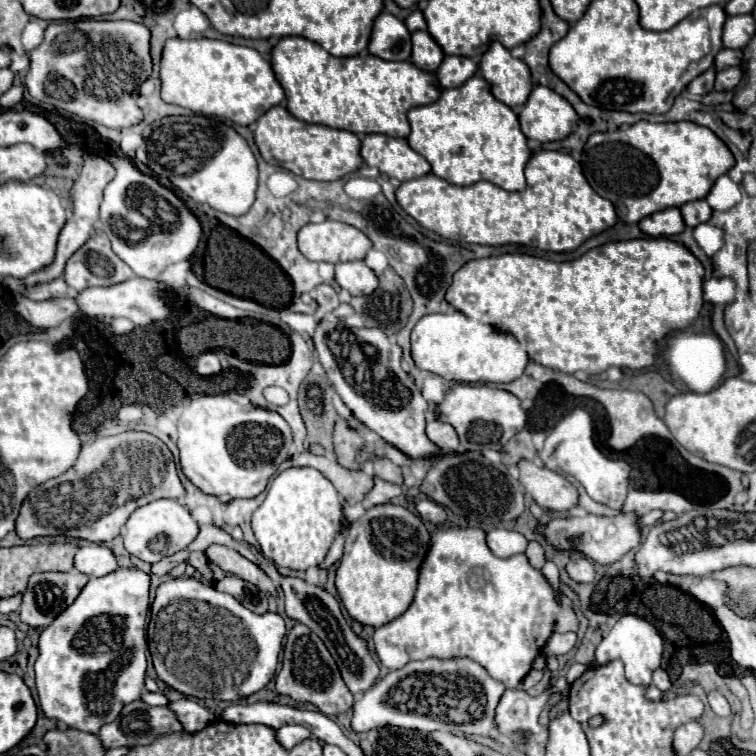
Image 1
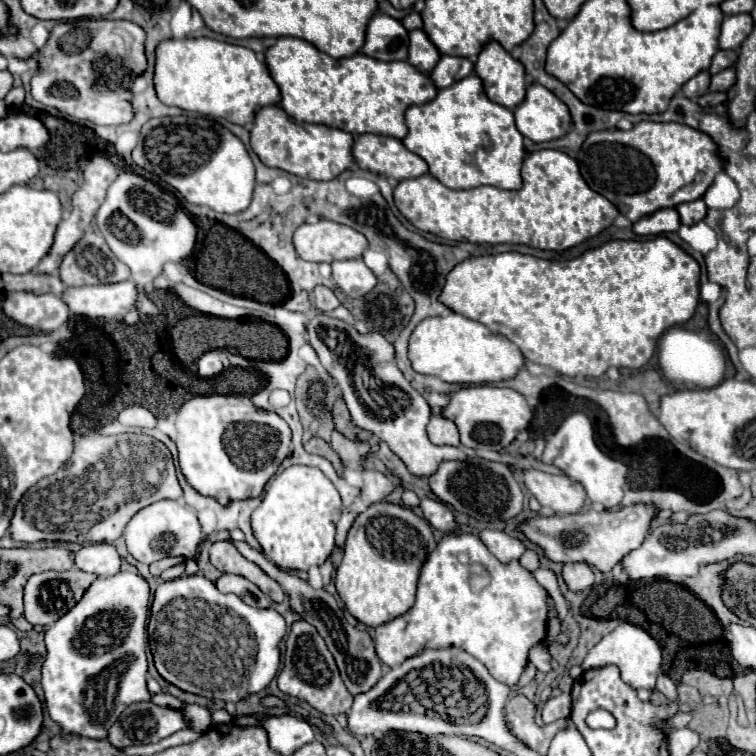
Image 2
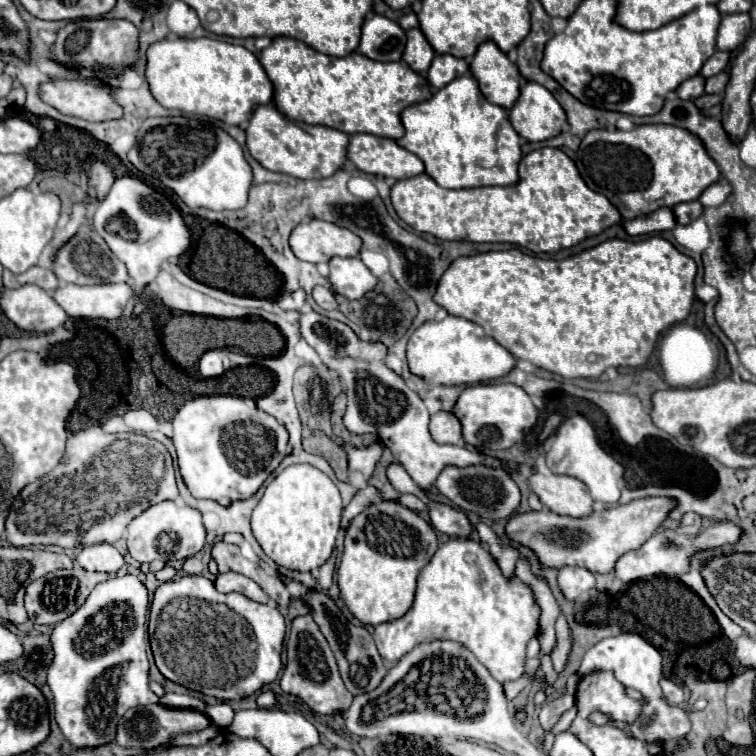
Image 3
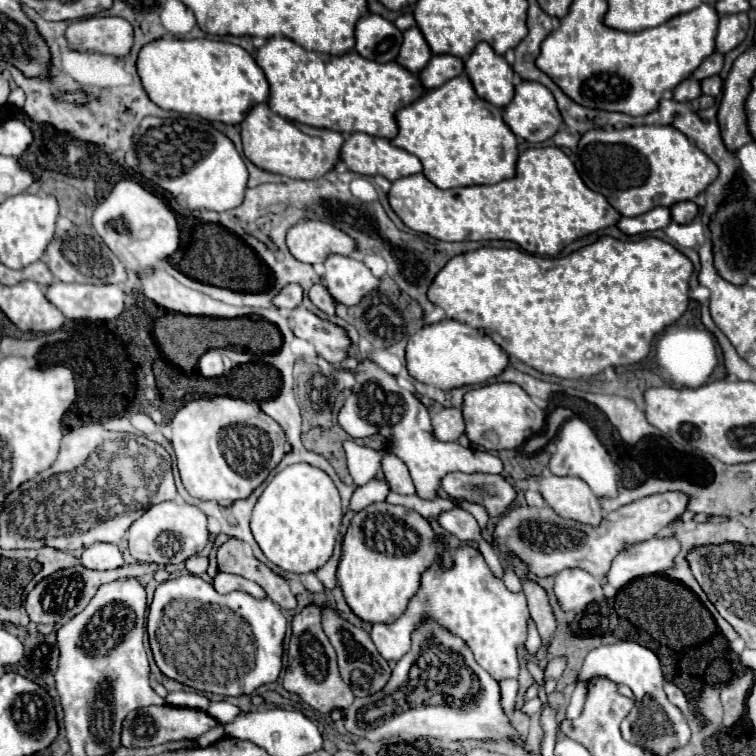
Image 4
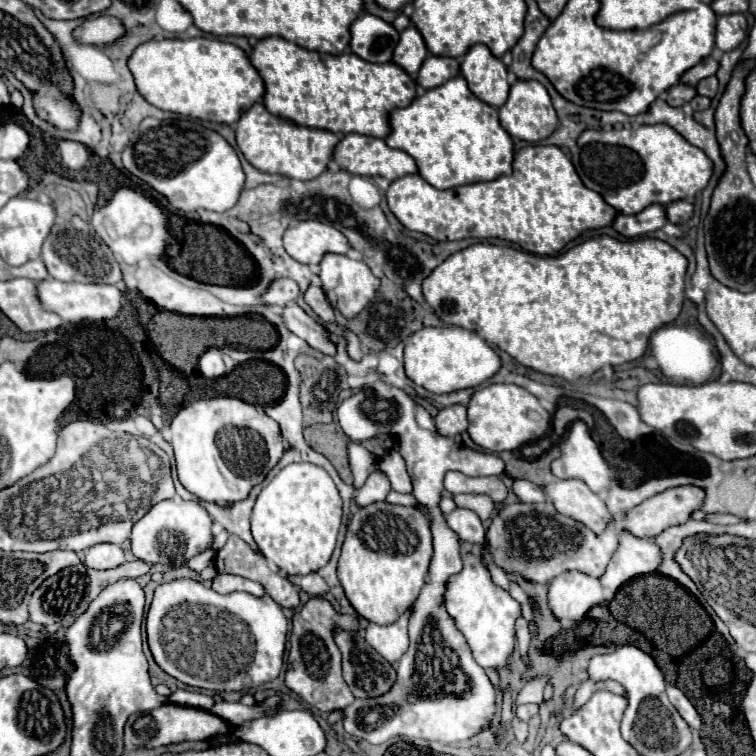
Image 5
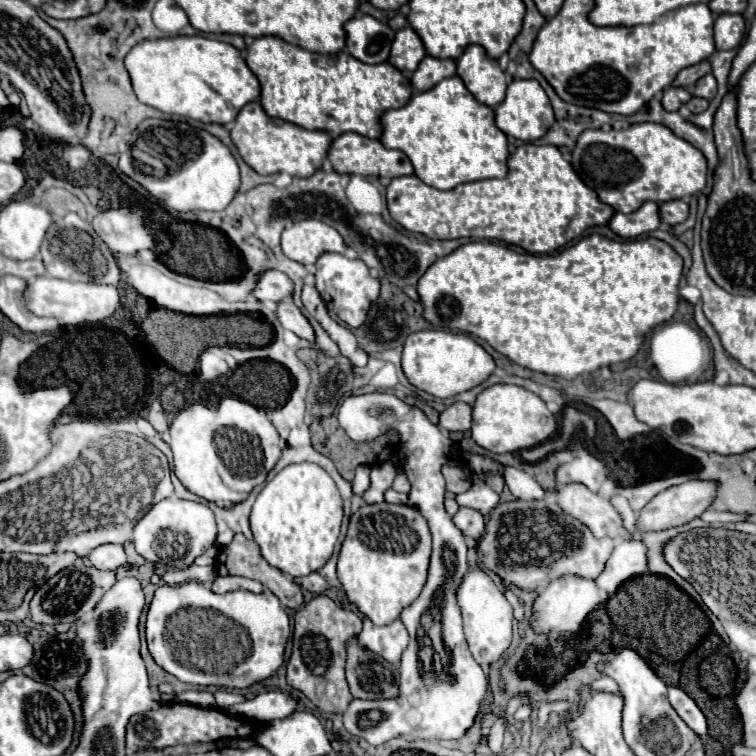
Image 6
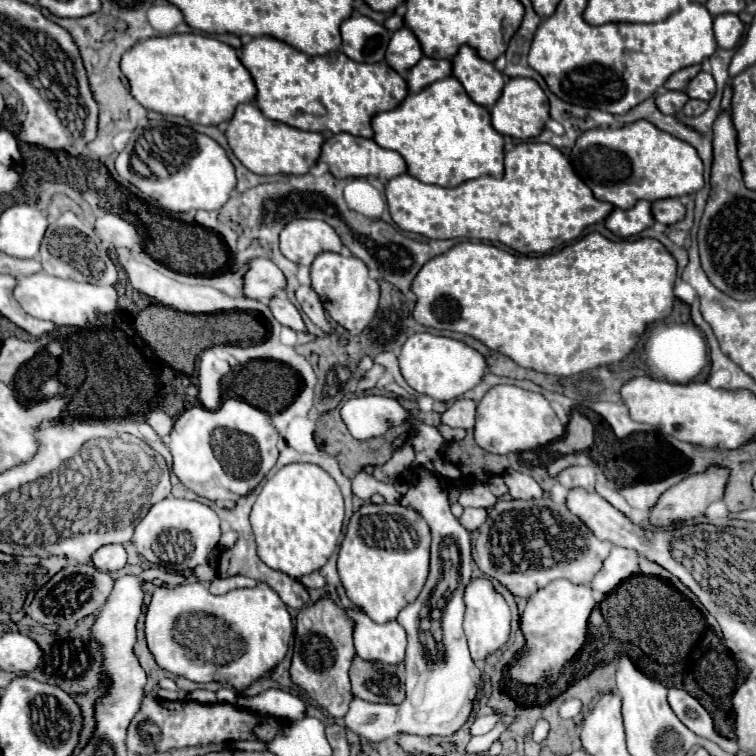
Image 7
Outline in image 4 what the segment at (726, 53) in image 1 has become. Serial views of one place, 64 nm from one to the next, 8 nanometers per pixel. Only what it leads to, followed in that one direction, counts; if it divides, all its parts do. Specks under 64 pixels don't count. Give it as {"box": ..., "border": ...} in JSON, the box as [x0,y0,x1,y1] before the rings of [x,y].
{"box":[692,52,724,80],"border":[[[714,52],[710,58],[706,58],[698,70],[692,74],[696,80],[704,80],[704,78],[710,78],[714,74],[718,74],[722,70],[722,64],[724,64],[724,54],[720,52]]]}

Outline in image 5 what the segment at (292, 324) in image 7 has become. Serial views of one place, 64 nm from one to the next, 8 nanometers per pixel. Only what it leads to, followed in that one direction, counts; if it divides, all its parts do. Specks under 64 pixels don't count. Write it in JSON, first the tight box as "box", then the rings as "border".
{"box":[284,302,336,356],"border":[[[296,302],[284,308],[284,324],[290,332],[304,338],[314,350],[326,356],[336,356],[336,344],[330,340],[326,328],[318,324],[312,316],[308,316]]]}

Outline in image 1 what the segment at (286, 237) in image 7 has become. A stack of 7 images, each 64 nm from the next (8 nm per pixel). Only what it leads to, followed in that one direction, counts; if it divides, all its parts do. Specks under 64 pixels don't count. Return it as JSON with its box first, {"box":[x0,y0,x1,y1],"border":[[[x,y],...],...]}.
{"box":[298,220,372,264],"border":[[[324,220],[320,224],[306,224],[298,232],[298,248],[308,260],[338,264],[364,260],[372,242],[364,232],[350,224]]]}

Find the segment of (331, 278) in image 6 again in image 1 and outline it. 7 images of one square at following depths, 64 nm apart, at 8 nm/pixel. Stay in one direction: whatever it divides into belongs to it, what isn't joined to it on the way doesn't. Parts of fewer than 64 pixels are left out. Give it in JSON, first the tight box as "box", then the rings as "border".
{"box":[336,260,378,296],"border":[[[354,260],[336,264],[336,282],[352,296],[368,296],[376,290],[378,278],[362,260]]]}

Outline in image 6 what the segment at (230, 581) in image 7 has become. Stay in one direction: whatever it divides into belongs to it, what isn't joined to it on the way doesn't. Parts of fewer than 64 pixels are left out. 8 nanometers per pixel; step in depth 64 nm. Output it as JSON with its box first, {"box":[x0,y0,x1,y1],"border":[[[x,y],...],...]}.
{"box":[212,576,264,594],"border":[[[216,576],[212,590],[216,594],[224,594],[224,592],[232,592],[232,590],[250,590],[254,594],[260,594],[260,592],[264,592],[264,586],[256,580],[242,578],[242,576]]]}

